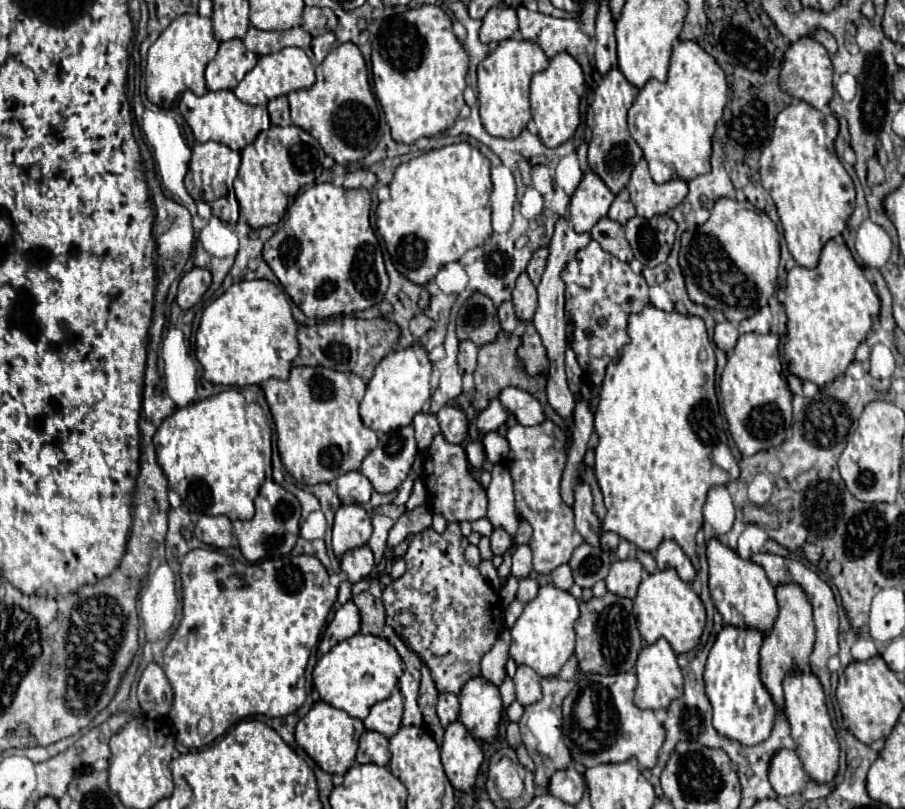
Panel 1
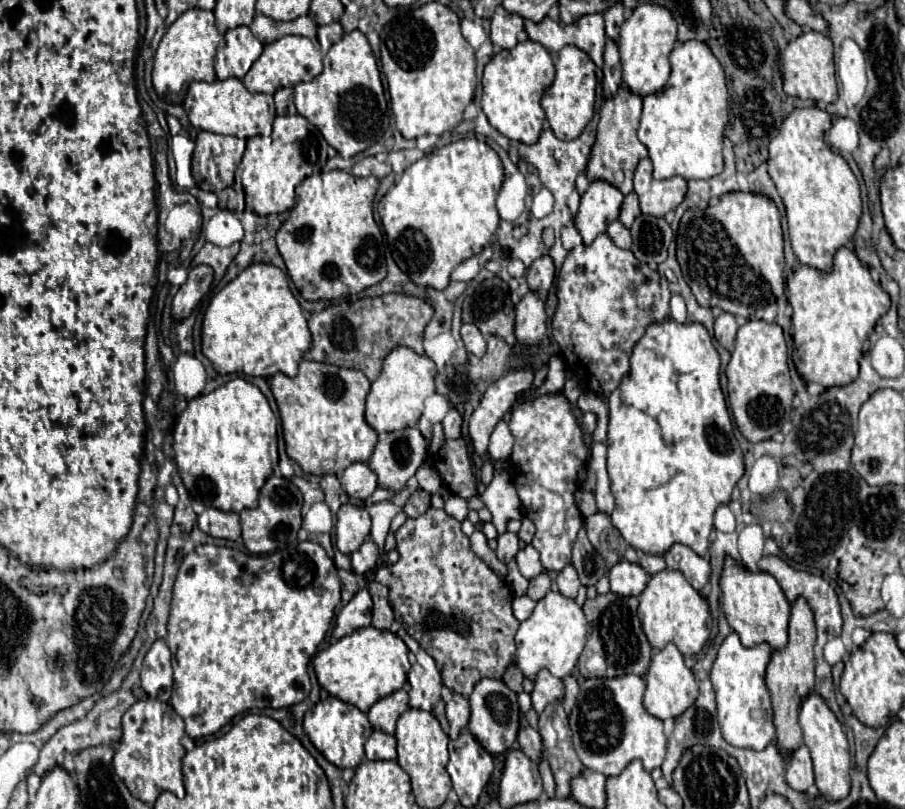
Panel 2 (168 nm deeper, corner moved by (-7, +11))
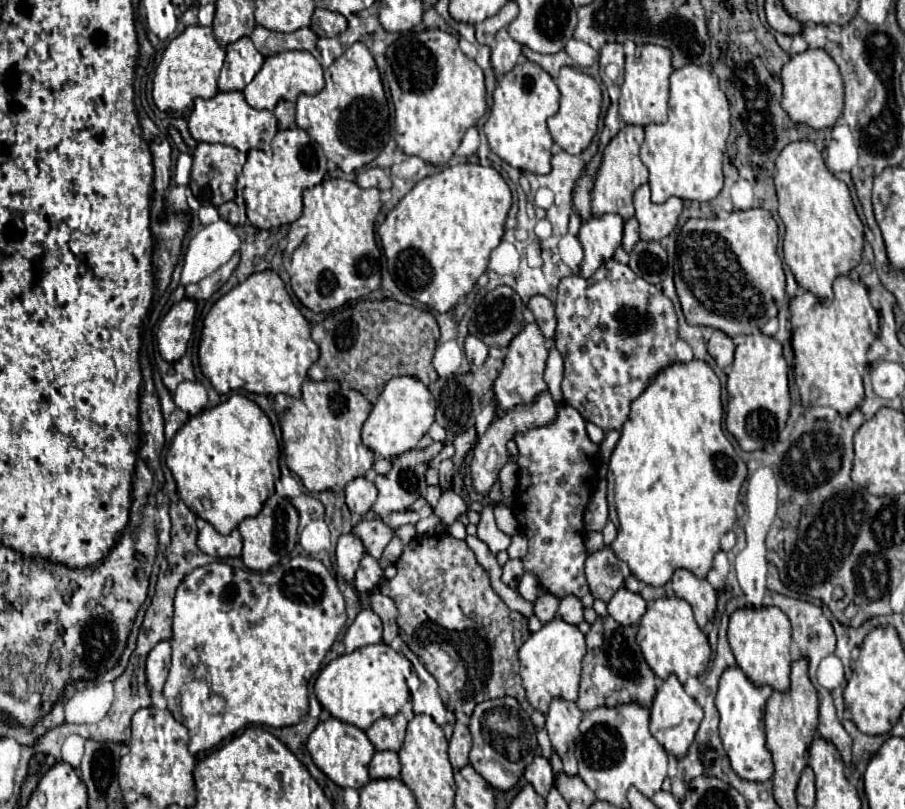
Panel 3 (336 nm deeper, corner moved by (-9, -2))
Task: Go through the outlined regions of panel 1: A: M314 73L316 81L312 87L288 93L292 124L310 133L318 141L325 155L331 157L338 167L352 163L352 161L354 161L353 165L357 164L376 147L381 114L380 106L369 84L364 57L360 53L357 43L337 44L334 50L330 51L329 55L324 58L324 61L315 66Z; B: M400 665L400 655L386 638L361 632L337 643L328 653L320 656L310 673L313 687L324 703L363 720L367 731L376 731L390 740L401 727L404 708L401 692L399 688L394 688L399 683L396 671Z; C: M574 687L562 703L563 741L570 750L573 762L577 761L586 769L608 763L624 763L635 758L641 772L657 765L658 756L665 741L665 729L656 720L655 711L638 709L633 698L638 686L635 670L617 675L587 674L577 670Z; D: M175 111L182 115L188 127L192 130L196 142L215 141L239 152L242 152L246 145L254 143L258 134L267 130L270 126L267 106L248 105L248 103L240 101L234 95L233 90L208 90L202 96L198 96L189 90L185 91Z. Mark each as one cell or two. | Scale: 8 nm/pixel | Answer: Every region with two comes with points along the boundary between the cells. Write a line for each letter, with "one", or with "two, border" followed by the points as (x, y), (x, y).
A: one
B: two, border (394, 688), (386, 698), (377, 702), (368, 711), (363, 720)
C: one
D: one

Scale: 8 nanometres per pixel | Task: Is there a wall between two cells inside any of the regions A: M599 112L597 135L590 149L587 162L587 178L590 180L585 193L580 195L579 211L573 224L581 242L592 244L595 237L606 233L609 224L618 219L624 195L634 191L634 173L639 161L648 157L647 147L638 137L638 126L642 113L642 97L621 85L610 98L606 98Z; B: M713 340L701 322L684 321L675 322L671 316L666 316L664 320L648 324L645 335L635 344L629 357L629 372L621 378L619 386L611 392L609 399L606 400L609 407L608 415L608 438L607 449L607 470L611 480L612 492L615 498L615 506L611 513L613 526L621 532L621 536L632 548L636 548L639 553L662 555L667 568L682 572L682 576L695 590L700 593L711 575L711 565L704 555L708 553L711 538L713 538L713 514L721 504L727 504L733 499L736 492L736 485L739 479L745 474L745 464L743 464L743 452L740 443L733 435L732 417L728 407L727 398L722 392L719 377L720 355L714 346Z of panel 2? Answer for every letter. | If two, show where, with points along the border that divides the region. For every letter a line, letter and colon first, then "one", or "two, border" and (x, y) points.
A: two, border (590, 181), (592, 179), (604, 179), (612, 183), (623, 195)
B: two, border (661, 554), (673, 543), (680, 542), (688, 545), (696, 553), (703, 556)

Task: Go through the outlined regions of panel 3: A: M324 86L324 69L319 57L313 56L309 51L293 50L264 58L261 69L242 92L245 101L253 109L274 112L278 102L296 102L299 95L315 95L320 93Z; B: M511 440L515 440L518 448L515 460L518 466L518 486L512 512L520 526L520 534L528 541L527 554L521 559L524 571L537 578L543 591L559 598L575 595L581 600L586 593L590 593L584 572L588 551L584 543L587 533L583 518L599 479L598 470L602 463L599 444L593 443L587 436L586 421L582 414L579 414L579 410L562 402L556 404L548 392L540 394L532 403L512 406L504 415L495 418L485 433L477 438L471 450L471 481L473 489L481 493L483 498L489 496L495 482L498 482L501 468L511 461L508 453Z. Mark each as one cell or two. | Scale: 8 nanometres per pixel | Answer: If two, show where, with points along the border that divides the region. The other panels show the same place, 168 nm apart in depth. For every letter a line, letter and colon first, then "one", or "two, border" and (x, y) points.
A: one
B: two, border (557, 404), (553, 421), (525, 429), (518, 433), (514, 439)

